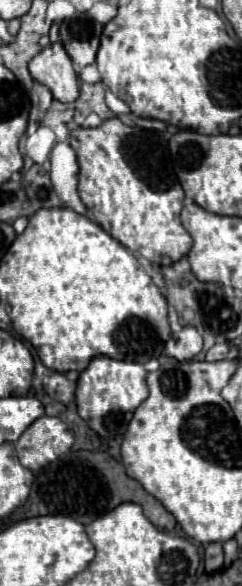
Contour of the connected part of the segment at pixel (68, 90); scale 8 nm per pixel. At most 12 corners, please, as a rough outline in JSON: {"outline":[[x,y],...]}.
{"outline":[[61,42],[31,62],[33,80],[59,102],[79,96],[79,80]]}

